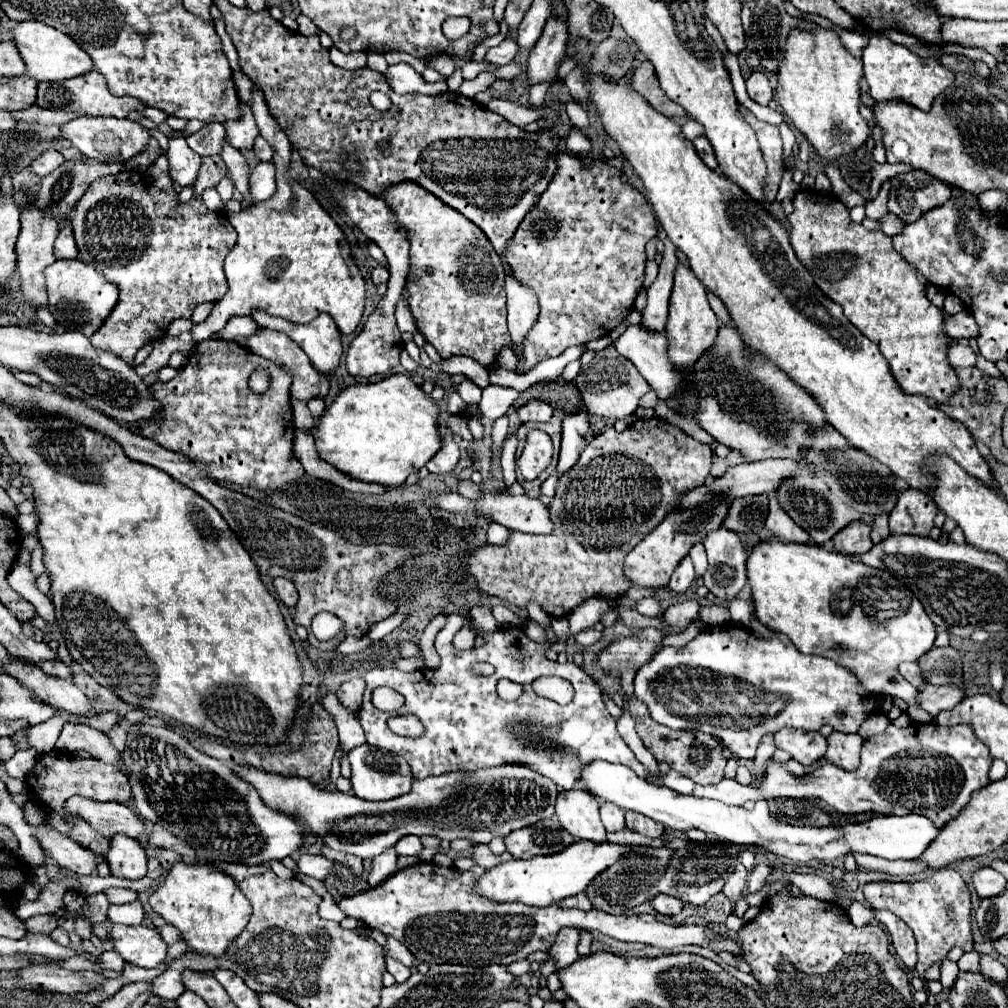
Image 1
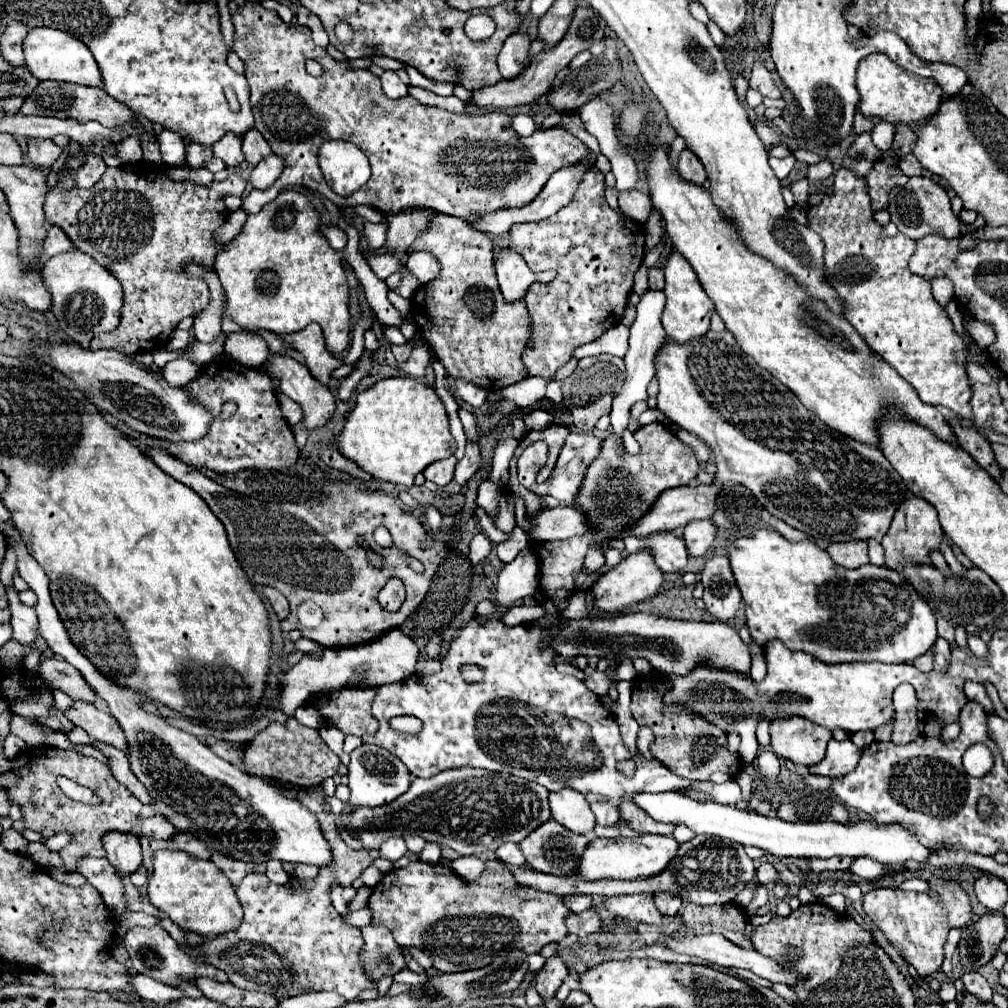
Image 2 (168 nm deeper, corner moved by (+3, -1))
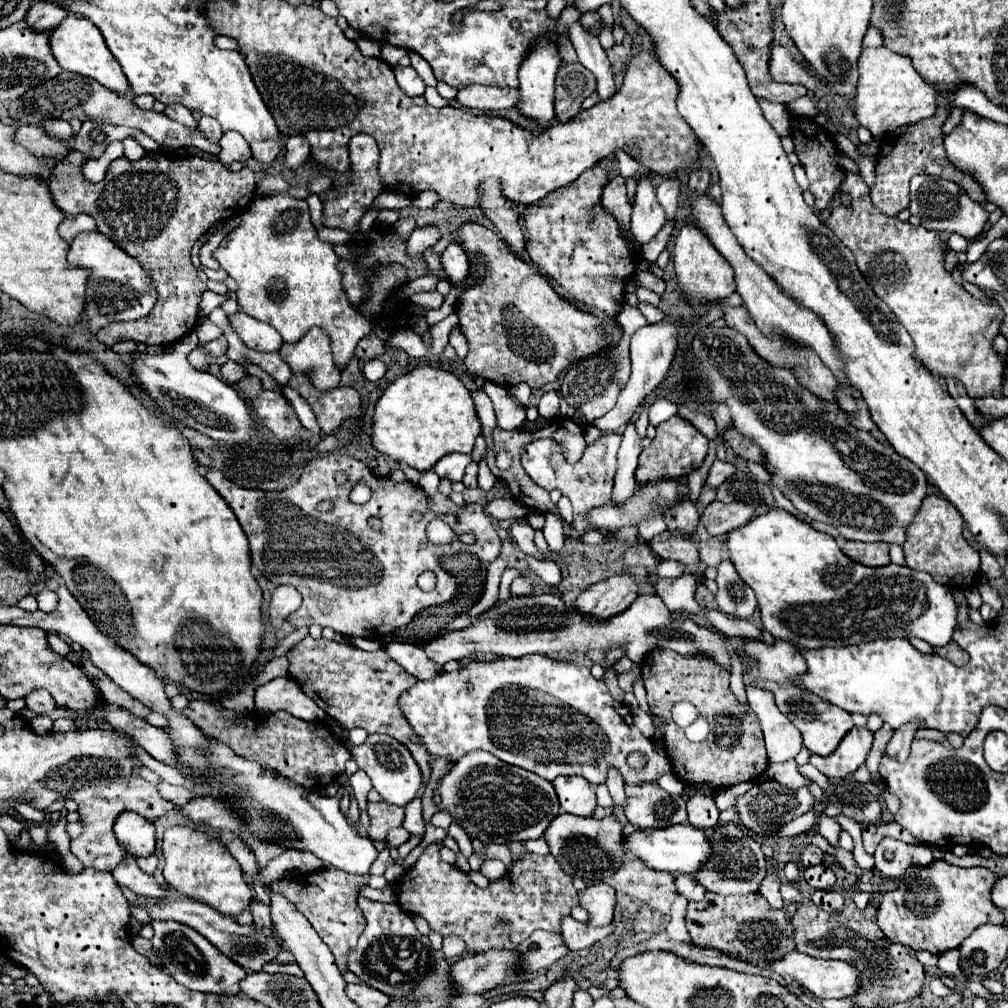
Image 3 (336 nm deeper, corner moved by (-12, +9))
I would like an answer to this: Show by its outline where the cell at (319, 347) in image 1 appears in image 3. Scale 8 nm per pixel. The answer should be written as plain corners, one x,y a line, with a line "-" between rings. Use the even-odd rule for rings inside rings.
313,327
297,343
285,343
279,353
281,353
283,361
287,361
291,365
293,373
311,373
313,385
317,389
321,389
321,391
333,389
341,381
341,369
335,365
333,353
331,353
331,339
329,339
329,335
321,327

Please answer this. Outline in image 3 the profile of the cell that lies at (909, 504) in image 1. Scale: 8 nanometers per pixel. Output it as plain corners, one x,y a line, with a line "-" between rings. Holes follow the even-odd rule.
937,493
927,495
907,527
907,539
903,543
905,563
911,569
931,573
941,585
971,587
979,575
979,553
965,541
963,529
959,511
945,497

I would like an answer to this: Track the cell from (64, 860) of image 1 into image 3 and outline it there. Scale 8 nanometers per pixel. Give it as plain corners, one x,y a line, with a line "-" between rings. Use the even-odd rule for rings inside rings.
125,855
123,861
121,861
111,873
113,873
113,877
115,877
115,881
117,881
119,887
125,887
125,889
133,891
135,895
159,897
159,899
171,895
171,891
161,889
151,875
143,873
143,871
139,869
135,857
131,857
131,855

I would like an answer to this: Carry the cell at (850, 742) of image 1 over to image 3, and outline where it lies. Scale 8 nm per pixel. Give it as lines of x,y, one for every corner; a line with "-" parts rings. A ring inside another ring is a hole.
853,727
851,733
847,733
843,737
843,741
839,743
839,749
835,749
835,753
831,753
827,757
811,755
809,763
815,765
827,777
843,779
865,763
871,743
873,743
873,733
867,727

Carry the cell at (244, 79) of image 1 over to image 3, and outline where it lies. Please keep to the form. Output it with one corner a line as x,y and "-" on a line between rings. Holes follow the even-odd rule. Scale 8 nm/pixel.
277,137
277,139
265,139
265,141
253,141
251,143
251,151
253,151
253,157
261,163
271,163
279,151
283,149
283,137

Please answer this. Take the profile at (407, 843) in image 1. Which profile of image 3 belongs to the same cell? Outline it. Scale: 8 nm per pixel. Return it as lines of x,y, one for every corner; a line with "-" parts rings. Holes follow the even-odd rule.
403,827
391,829
391,833
387,833
387,847
399,847
409,837
411,837
411,833
407,833
407,829
403,829

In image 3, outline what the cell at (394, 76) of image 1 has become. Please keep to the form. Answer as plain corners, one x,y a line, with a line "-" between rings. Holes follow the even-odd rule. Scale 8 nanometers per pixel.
395,67
395,77
397,77
399,87
407,95
423,95
425,83
421,81
421,77
417,75
417,71
413,67

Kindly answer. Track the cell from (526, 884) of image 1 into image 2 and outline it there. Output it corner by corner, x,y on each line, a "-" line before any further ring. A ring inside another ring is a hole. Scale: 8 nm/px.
640,835
632,839
594,839
584,851
578,867
578,877
596,879
646,879
658,875
678,853
678,841
672,835

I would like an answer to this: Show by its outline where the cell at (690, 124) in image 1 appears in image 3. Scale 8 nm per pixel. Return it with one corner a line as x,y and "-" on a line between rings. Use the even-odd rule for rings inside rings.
669,177
669,179
665,179
657,187
657,199
659,199
659,205
665,209
667,221
675,219
679,195
681,195
681,181
679,181
679,177

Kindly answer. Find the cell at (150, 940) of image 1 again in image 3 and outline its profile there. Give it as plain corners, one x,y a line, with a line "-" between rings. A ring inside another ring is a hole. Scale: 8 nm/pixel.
151,921
151,925
155,929
155,935
151,939
153,953
159,957
161,967
171,973
177,983
195,991
211,991
225,995
239,993
239,981
245,977
243,967
239,967
235,961
215,949
215,945
211,945
203,935
179,921

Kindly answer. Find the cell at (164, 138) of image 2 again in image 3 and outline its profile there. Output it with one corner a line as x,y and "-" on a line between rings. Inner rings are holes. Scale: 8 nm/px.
171,105
171,107
167,107
167,109
165,109
165,115
167,115
169,119
179,121
181,125
185,125
185,127
189,127
189,129
197,129
195,117
193,117
191,111
189,111
187,107
183,107
183,105

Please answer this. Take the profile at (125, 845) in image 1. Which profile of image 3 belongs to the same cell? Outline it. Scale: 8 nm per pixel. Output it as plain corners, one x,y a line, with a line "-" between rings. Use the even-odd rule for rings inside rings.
125,811
113,825
119,845
133,857
149,857
155,851
155,827
137,813

